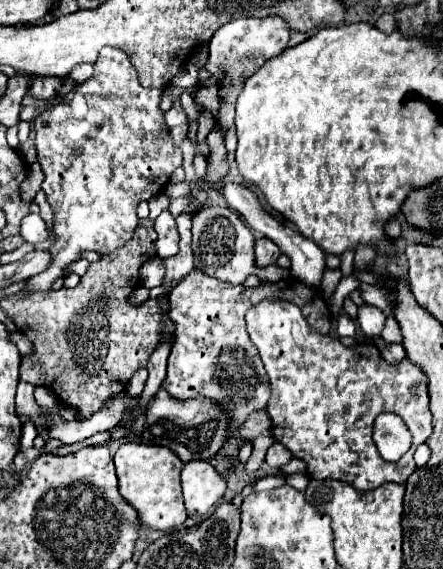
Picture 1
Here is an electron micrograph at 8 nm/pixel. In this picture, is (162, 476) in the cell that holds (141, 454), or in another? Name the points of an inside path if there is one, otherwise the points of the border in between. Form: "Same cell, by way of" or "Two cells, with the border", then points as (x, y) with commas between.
Same cell, by way of (143, 476)

